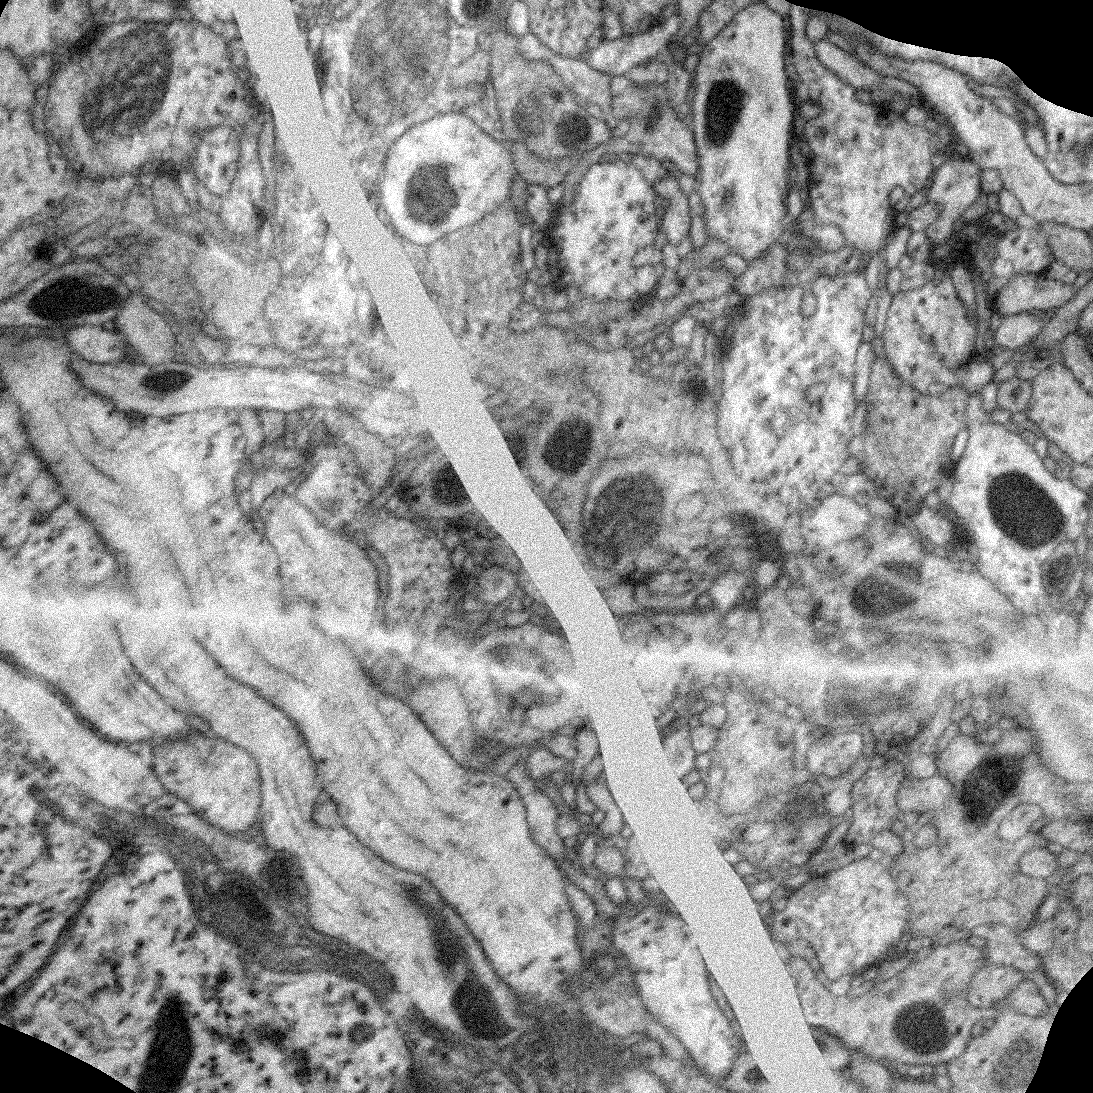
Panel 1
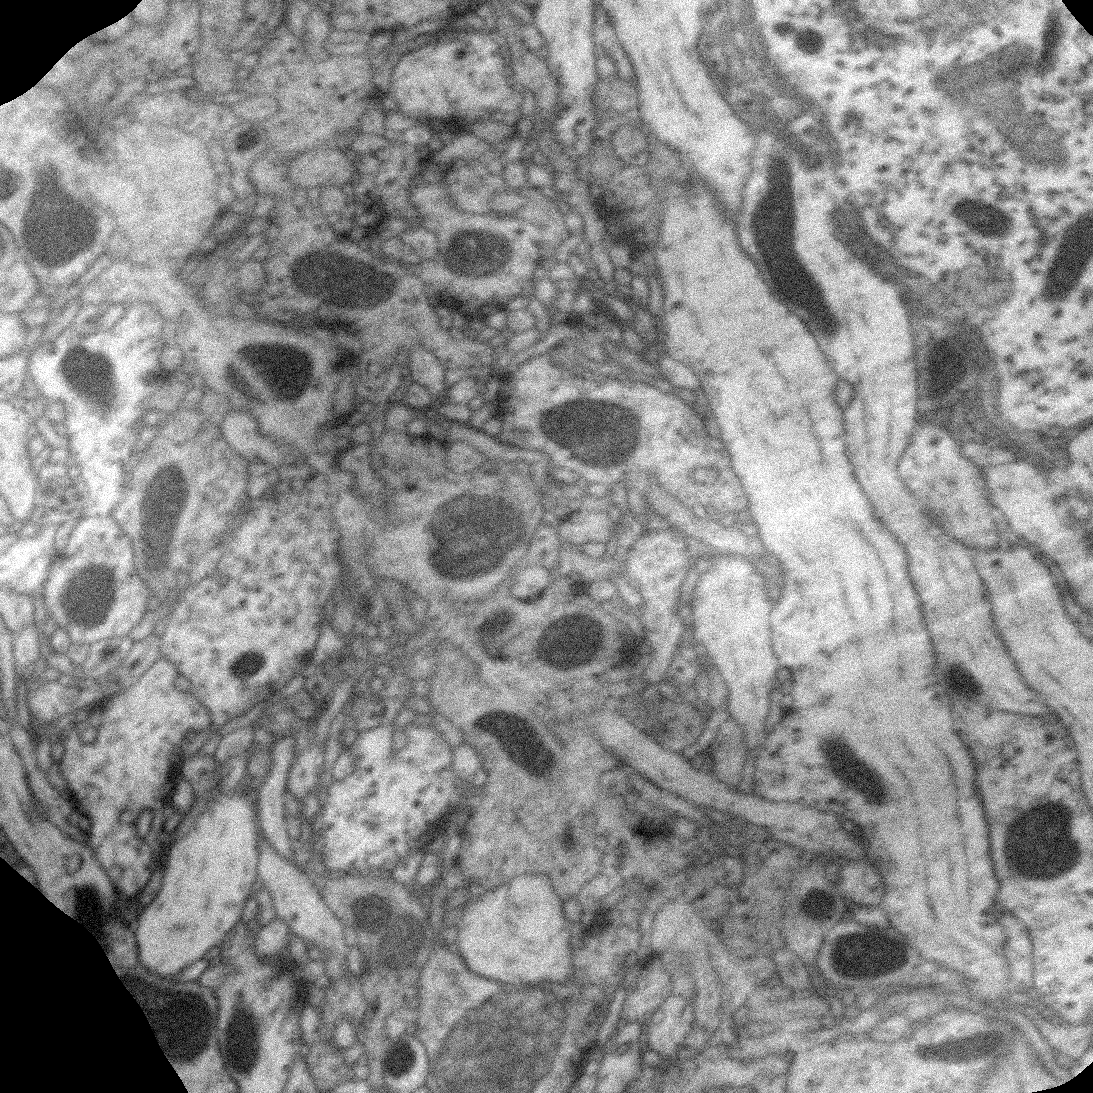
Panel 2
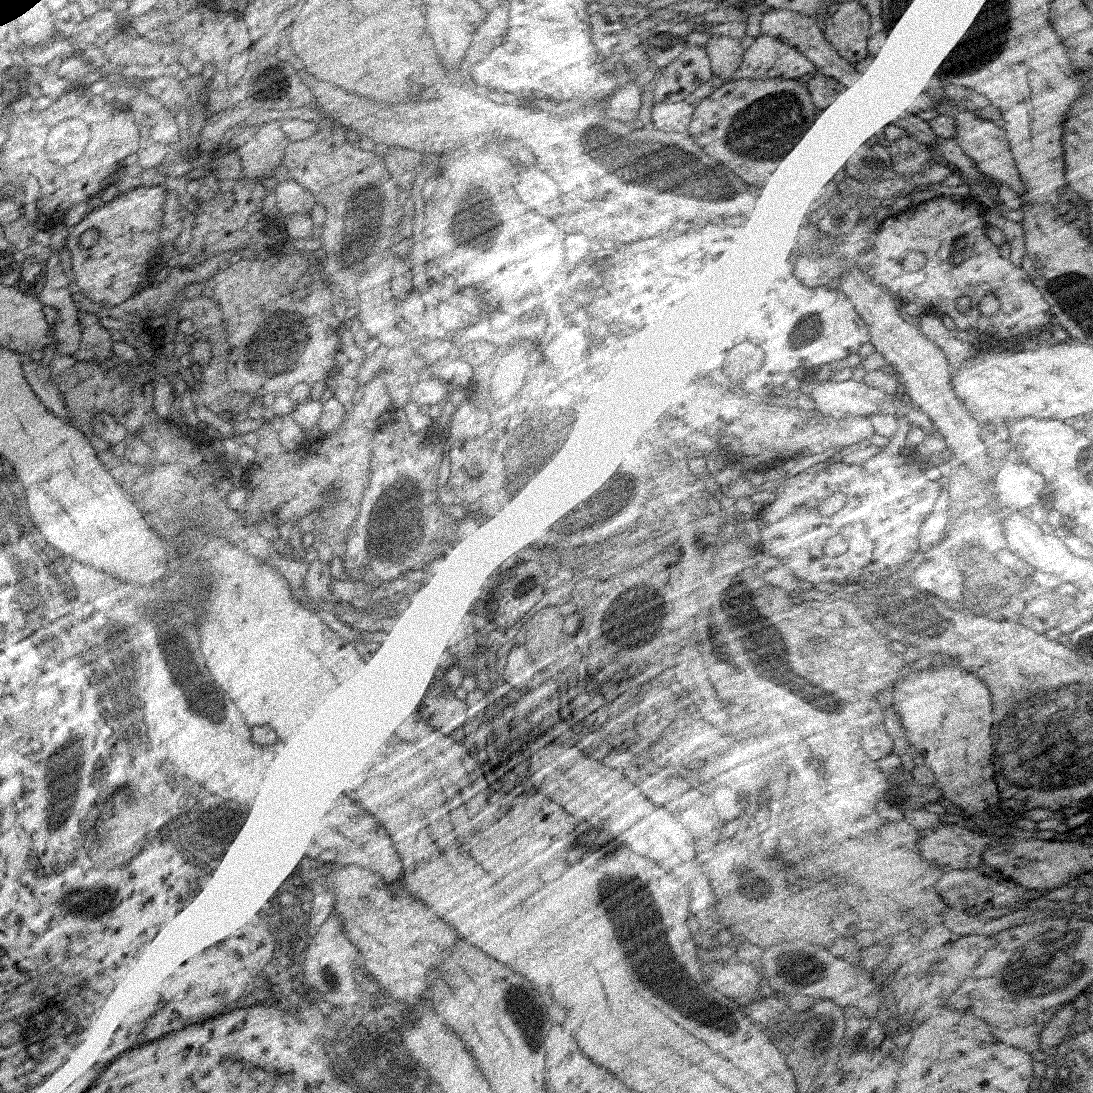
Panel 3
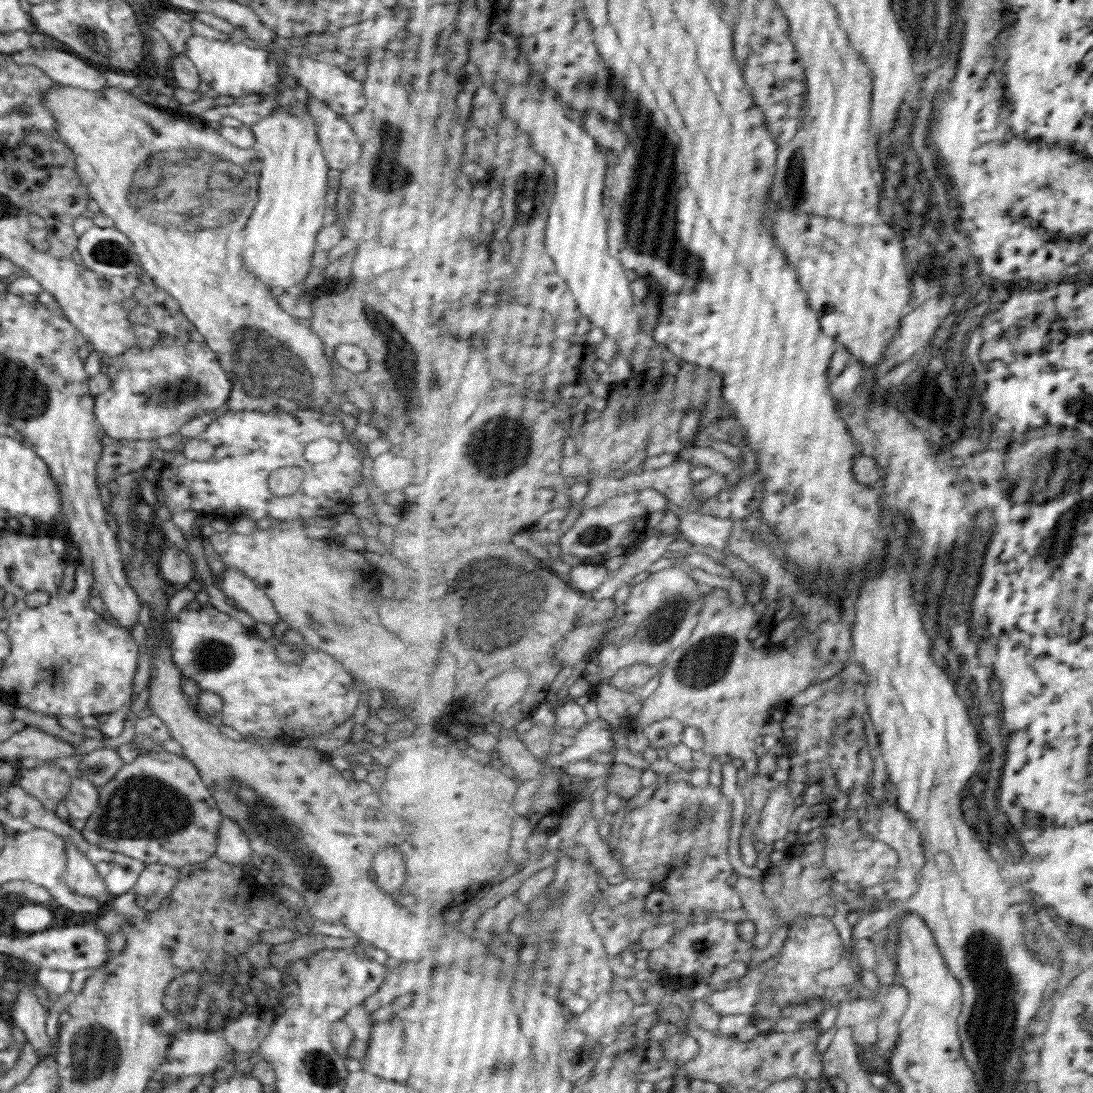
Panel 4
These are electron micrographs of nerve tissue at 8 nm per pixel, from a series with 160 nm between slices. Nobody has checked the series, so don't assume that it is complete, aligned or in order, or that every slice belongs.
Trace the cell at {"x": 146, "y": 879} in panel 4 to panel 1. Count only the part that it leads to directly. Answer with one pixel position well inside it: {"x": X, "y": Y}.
{"x": 1069, "y": 416}

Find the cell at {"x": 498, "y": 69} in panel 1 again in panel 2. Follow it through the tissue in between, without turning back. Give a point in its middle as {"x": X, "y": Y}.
{"x": 393, "y": 932}

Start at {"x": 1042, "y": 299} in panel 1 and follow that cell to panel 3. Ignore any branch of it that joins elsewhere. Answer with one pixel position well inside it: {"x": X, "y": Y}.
{"x": 829, "y": 94}

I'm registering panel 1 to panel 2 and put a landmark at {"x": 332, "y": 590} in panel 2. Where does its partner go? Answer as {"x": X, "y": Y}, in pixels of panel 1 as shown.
{"x": 729, "y": 416}

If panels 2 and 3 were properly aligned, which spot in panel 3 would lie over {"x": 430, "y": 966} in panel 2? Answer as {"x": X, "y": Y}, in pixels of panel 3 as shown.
{"x": 1004, "y": 636}

